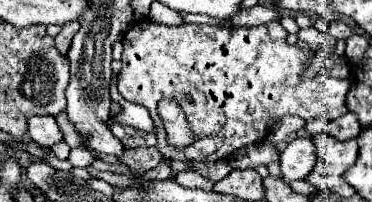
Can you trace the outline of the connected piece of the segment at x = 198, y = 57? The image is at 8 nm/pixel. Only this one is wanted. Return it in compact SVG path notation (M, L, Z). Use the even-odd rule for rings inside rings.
M150 19L136 21L130 31L126 31L122 43L122 69L120 69L120 95L130 101L146 107L154 121L158 151L174 161L206 161L216 163L228 159L234 151L258 143L268 135L268 129L284 115L298 115L302 119L326 117L336 119L342 117L346 107L346 93L352 85L348 79L332 79L326 75L316 75L314 79L302 79L300 73L304 65L314 55L314 51L302 49L298 45L290 45L286 41L288 33L280 25L280 21L258 25L258 27L212 27L212 25L196 25L182 23L176 27L158 25ZM176 97L180 107L184 109L192 131L198 135L196 143L188 149L178 150L166 143L166 131L160 115L156 113L156 105L162 99Z

